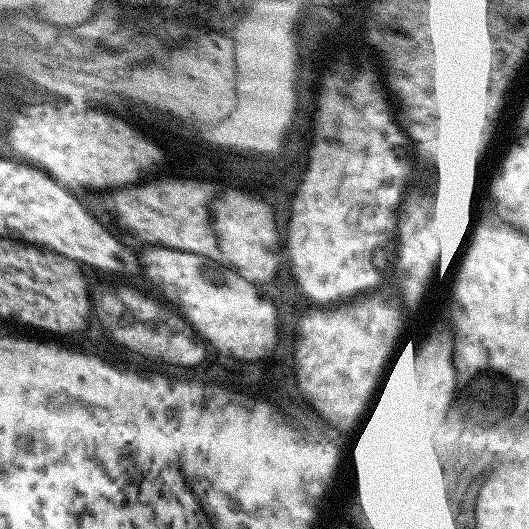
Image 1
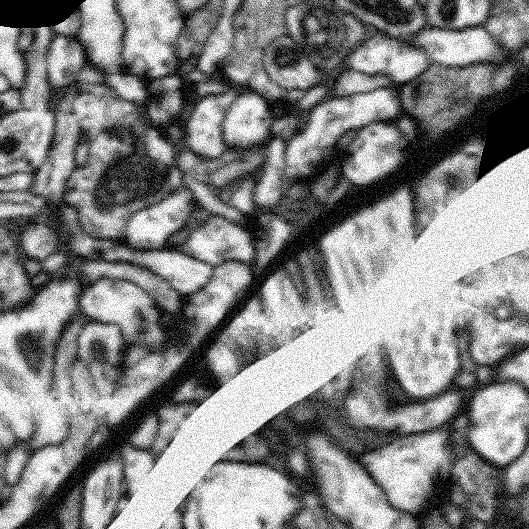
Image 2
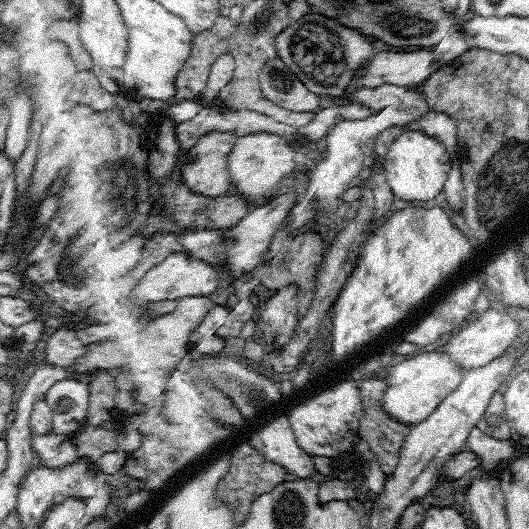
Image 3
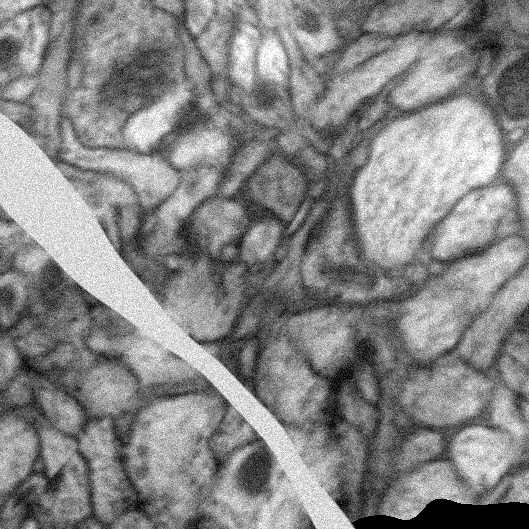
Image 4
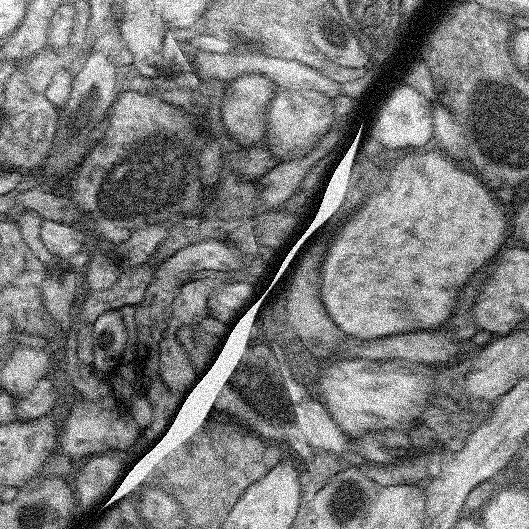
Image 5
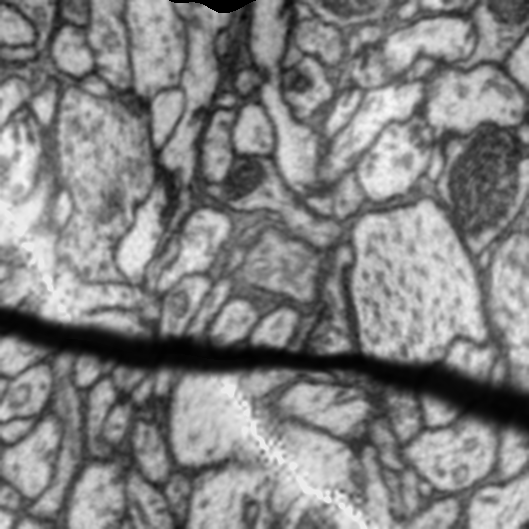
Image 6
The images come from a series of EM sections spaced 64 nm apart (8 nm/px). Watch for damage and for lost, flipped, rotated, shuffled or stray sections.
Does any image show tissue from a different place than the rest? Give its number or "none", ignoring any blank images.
1

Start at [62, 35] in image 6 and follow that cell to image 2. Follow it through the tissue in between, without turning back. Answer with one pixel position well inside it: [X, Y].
[66, 58]

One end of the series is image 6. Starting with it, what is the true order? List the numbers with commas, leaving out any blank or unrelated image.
6, 4, 2, 3, 5

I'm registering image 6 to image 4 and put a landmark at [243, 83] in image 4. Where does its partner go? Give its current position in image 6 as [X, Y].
[213, 179]

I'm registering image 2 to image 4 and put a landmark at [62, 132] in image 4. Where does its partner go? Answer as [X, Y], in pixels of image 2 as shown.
[66, 222]

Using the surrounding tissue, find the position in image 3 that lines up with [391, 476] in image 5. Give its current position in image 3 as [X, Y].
[333, 490]

